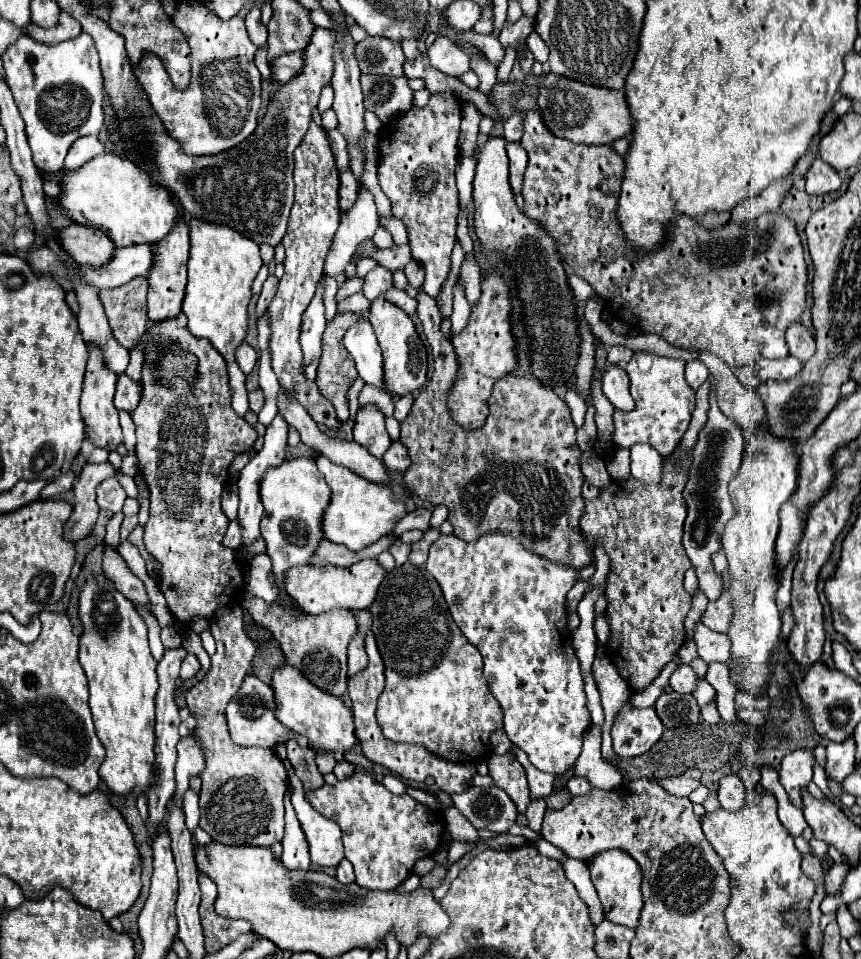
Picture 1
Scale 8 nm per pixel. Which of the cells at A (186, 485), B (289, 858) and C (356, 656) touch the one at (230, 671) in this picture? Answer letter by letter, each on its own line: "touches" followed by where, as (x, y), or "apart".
A: touches (225, 607)
B: touches (284, 814)
C: apart

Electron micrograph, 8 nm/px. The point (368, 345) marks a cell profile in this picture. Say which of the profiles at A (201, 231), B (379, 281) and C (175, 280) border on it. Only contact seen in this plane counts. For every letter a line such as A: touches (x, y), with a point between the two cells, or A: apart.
A: apart
B: apart
C: apart

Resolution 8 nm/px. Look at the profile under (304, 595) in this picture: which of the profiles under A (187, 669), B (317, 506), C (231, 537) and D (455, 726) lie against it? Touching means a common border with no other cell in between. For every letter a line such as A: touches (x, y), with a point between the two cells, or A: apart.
A: apart
B: touches (285, 575)
C: apart
D: touches (377, 591)

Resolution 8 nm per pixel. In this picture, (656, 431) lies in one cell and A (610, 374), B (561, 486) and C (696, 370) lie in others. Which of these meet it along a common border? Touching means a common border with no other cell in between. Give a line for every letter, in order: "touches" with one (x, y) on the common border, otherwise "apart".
A: touches (629, 392)
B: apart
C: touches (685, 379)

